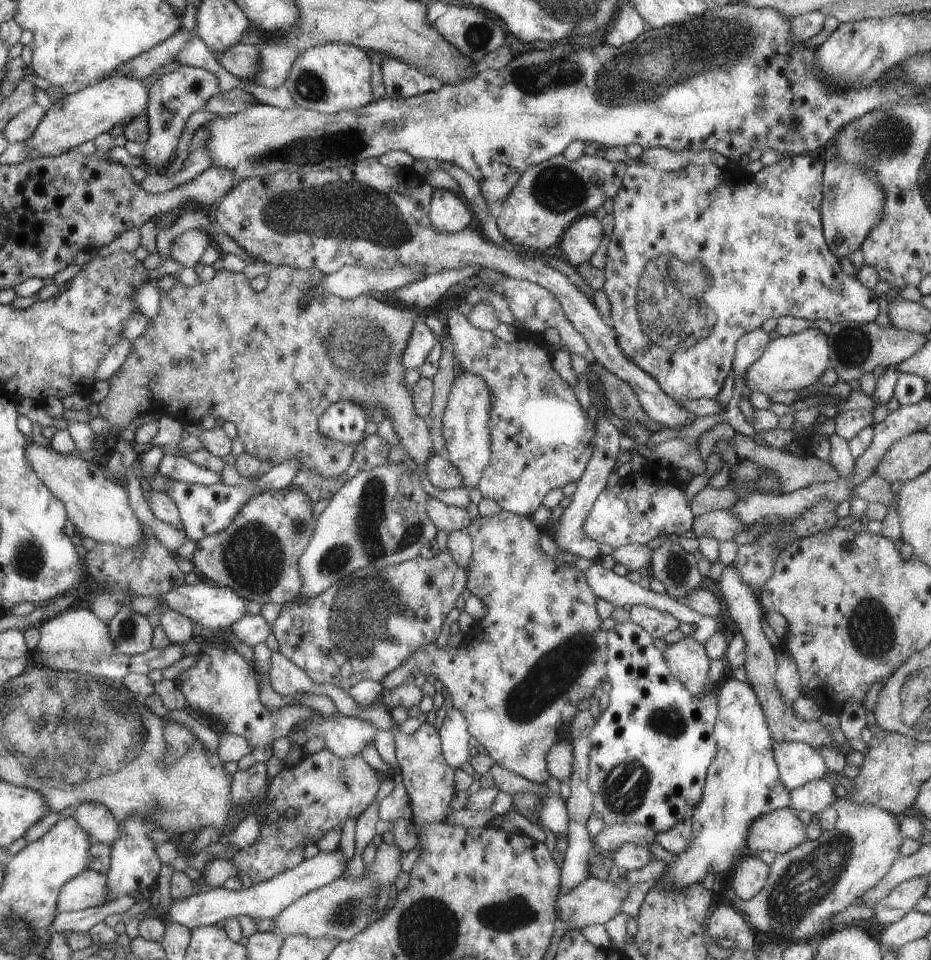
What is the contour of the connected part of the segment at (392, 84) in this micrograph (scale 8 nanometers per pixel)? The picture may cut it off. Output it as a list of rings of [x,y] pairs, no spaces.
[[[384,57],[378,64],[388,96],[399,99],[439,91],[443,82],[394,57]]]

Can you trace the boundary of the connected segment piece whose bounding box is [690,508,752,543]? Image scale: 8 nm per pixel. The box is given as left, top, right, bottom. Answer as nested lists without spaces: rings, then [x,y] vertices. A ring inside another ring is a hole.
[[[730,509],[708,511],[696,516],[690,535],[712,537],[721,543],[730,541],[734,536],[752,525],[745,525]]]

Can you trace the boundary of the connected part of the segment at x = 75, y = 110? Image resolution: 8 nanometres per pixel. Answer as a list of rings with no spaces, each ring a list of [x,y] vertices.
[[[114,73],[98,83],[55,102],[36,134],[23,143],[29,147],[33,158],[63,155],[77,146],[82,146],[110,132],[116,124],[126,126],[132,119],[144,114],[149,96],[150,90],[146,88],[142,79]]]

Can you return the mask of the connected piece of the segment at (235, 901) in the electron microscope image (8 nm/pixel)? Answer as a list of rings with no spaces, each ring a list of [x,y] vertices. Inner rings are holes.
[[[340,848],[325,854],[320,851],[317,856],[304,859],[298,867],[276,875],[274,878],[258,883],[254,887],[240,890],[230,890],[224,887],[211,888],[209,891],[198,893],[187,899],[174,901],[169,908],[167,917],[175,923],[186,925],[190,930],[194,927],[218,924],[230,917],[246,915],[252,918],[272,919],[285,908],[291,906],[301,896],[340,879],[344,872],[344,856]]]

